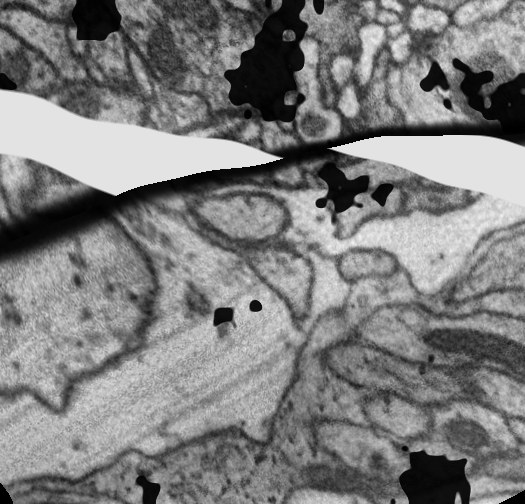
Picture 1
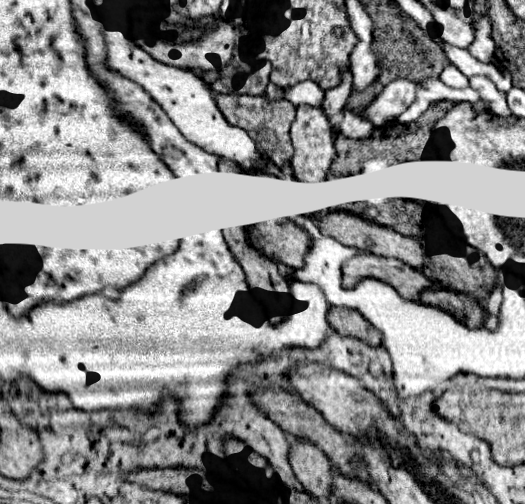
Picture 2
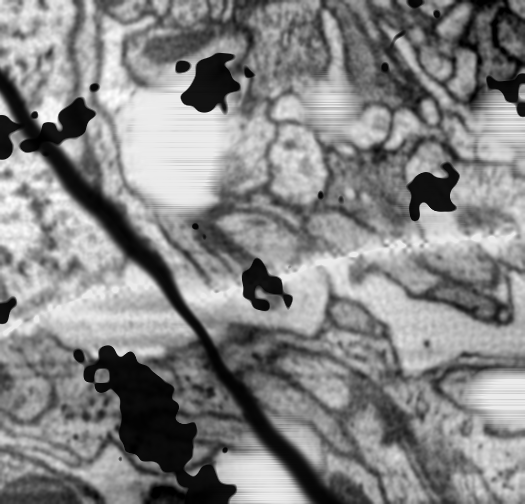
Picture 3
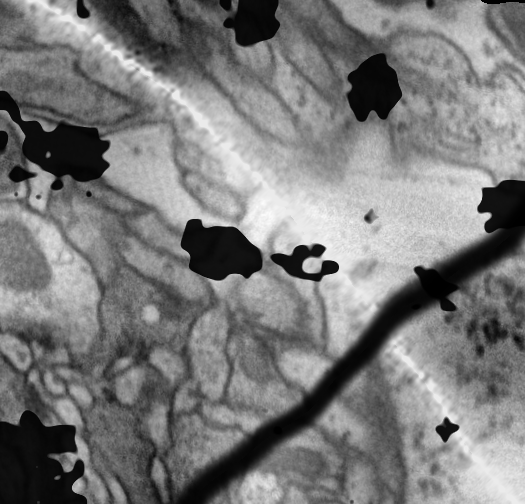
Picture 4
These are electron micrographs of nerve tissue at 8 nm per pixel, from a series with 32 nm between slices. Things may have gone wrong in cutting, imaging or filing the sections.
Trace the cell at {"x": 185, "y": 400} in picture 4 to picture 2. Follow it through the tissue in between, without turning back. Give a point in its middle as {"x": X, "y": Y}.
{"x": 336, "y": 99}

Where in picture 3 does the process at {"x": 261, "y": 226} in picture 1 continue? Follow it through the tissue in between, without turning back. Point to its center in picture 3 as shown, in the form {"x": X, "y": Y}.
{"x": 267, "y": 242}

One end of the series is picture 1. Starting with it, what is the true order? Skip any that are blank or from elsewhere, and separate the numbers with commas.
1, 4, 2, 3

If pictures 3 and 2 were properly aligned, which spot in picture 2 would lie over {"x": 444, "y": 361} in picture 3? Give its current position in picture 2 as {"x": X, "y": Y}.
{"x": 442, "y": 377}

